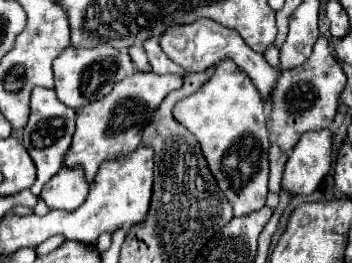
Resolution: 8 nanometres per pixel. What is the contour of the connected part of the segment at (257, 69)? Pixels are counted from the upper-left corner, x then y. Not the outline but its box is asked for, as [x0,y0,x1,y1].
[160,18,278,98]

